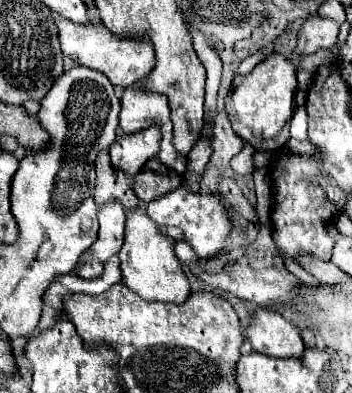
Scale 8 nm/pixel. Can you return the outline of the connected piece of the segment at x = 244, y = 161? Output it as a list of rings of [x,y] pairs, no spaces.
[[[245,143],[243,145],[243,149],[231,159],[231,169],[237,173],[237,175],[249,175],[249,173],[253,173],[255,171],[255,167],[253,167],[253,147],[249,145],[249,143]]]

